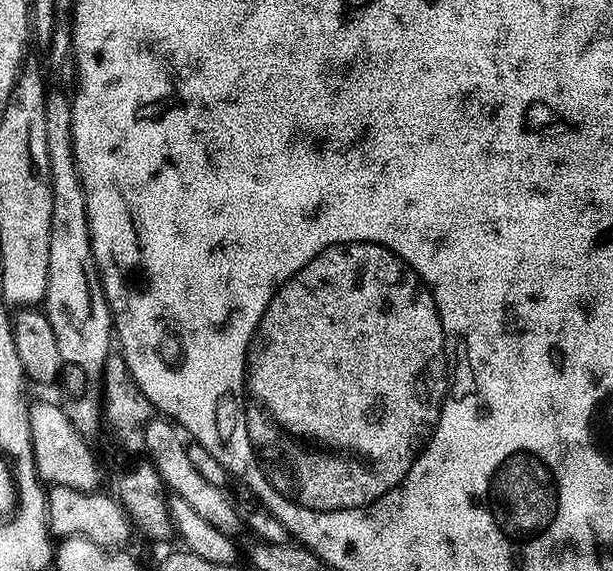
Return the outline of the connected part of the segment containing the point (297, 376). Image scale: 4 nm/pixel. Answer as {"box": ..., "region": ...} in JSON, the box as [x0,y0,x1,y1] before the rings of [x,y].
{"box":[240,240,456,516],"region":[[[356,240],[356,244],[332,244],[332,248],[324,248],[324,252],[316,252],[300,272],[292,272],[276,292],[272,292],[272,300],[268,300],[268,308],[260,312],[260,320],[256,320],[256,328],[252,328],[252,336],[248,336],[248,344],[244,344],[244,376],[240,376],[240,416],[244,416],[244,440],[248,440],[248,452],[253,452],[252,460],[256,460],[256,480],[264,480],[284,504],[292,504],[292,508],[300,508],[300,512],[312,512],[312,516],[348,516],[348,512],[372,512],[372,508],[380,508],[388,496],[396,496],[396,492],[404,492],[408,488],[408,480],[412,480],[412,472],[420,468],[420,460],[432,452],[432,444],[436,444],[436,436],[440,436],[440,424],[444,424],[444,412],[448,412],[448,400],[452,400],[452,392],[456,392],[456,352],[452,352],[452,336],[448,336],[448,324],[444,324],[444,308],[440,308],[440,296],[436,296],[436,288],[432,288],[432,280],[412,264],[412,260],[404,260],[396,248],[388,248],[388,244],[376,244],[376,240]]]}

